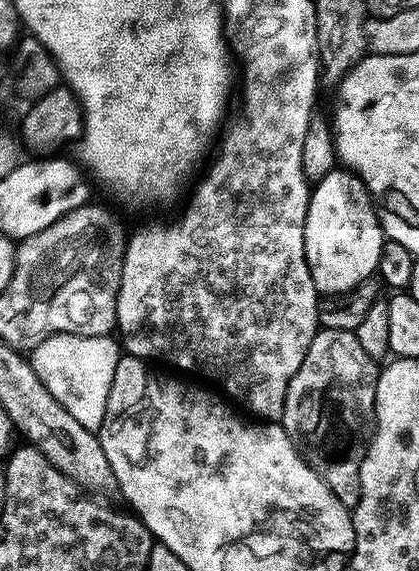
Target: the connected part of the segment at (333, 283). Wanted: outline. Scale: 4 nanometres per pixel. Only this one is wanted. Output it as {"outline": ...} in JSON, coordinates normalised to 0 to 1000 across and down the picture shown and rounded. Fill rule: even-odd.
{"outline":[[[804,294],[742,327],[726,433],[740,483],[766,517],[826,515],[864,497],[864,490],[890,485],[919,422],[888,343],[862,312],[828,296]]]}

